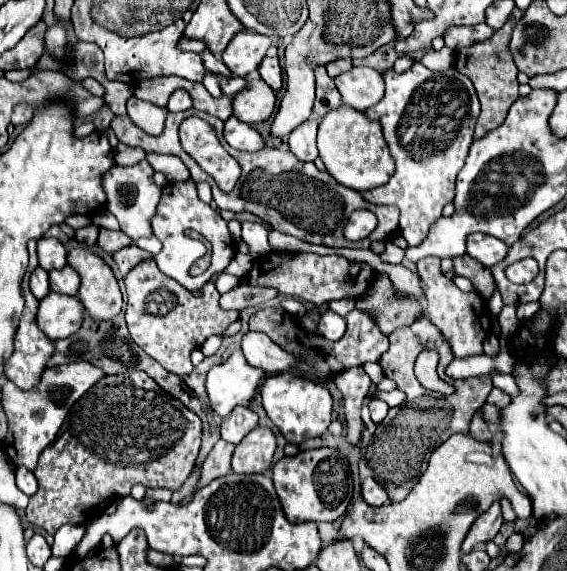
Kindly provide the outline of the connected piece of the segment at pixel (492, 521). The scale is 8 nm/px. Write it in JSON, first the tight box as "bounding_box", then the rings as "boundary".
{"bounding_box":[461,503,503,553],"boundary":[[[493,503],[485,513],[481,513],[481,517],[477,517],[477,521],[471,525],[463,545],[461,545],[461,553],[469,553],[477,543],[485,543],[491,541],[499,529],[501,529],[503,517],[501,517],[501,509],[499,503]]]}

